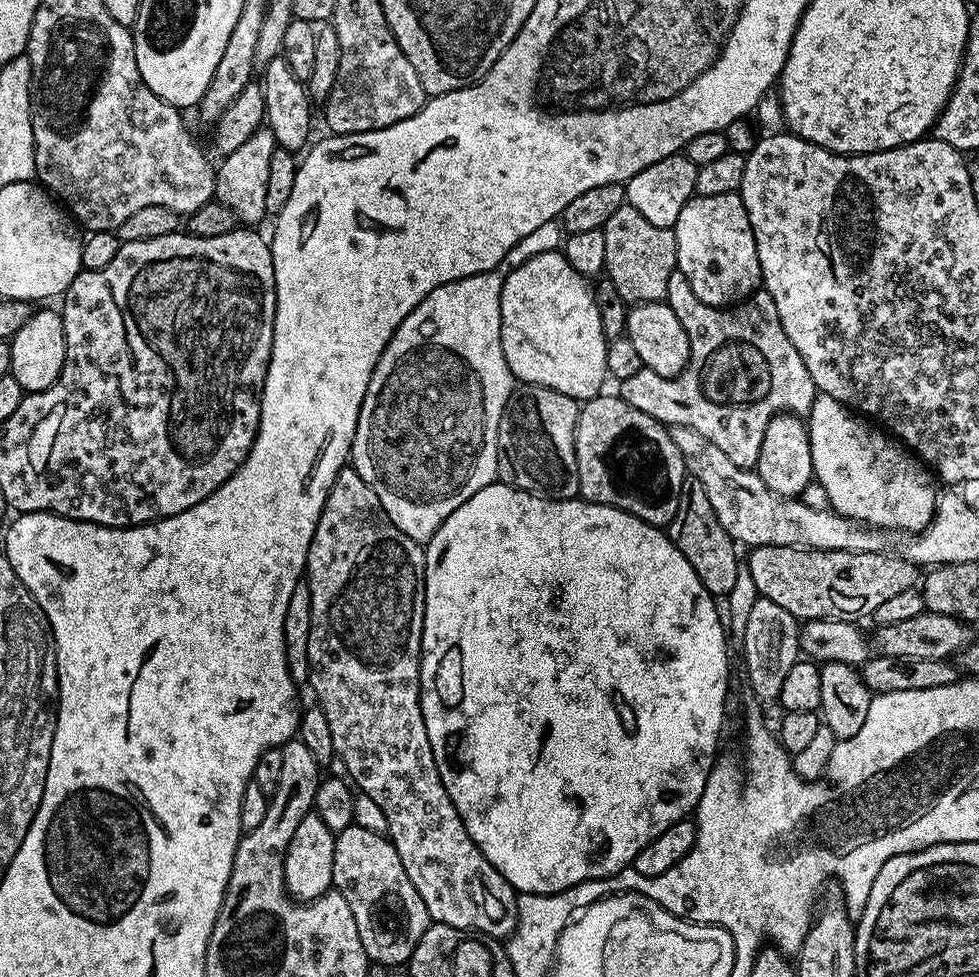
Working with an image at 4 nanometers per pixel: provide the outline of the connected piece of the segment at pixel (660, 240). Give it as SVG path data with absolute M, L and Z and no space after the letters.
M625 202L604 223L606 238L606 279L614 282L614 290L622 294L629 306L659 304L667 301L670 290L670 274L678 271L676 266L676 234L672 228L663 228L647 218L642 218L630 202Z

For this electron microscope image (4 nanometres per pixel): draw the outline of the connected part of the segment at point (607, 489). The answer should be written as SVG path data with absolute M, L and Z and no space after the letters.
M618 394L608 395L580 404L576 427L580 496L589 504L621 508L657 526L671 525L680 514L686 492L682 450L674 446L674 438L665 425L650 418L650 414L642 414Z

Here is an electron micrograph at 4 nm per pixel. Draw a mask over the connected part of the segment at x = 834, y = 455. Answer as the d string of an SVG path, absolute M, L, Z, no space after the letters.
M823 394L814 398L812 409L806 414L806 423L812 455L812 475L815 483L821 484L826 490L828 507L832 511L851 520L858 520L861 524L867 524L870 528L897 528L900 532L908 532L907 534L921 532L932 521L938 499L937 481L933 473L921 457L909 451L883 427L869 422L847 404L838 402L838 398L830 398Z

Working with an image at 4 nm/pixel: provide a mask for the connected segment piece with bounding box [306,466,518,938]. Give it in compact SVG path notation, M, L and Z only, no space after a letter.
M346 466L338 474L334 486L330 486L330 494L326 498L326 506L322 506L322 514L318 518L318 526L314 530L314 538L310 542L308 551L308 567L306 569L306 583L310 590L310 671L308 684L316 695L315 703L324 711L330 721L330 734L334 737L334 753L338 760L344 763L343 771L350 777L351 783L363 795L374 798L374 802L386 814L388 823L387 837L398 850L398 858L402 858L402 866L406 866L406 874L410 882L414 882L414 890L422 898L428 911L429 921L454 926L461 930L471 930L476 934L483 934L488 938L507 938L516 929L516 901L518 893L511 888L490 866L490 862L478 850L478 846L466 834L466 826L450 798L446 794L446 786L442 786L442 778L438 774L438 766L434 762L434 754L430 746L430 738L426 738L426 722L422 718L420 709L420 643L424 629L424 548L417 541L412 540L386 514L382 502L378 502L378 494L370 490L370 486L356 473L355 468Z

